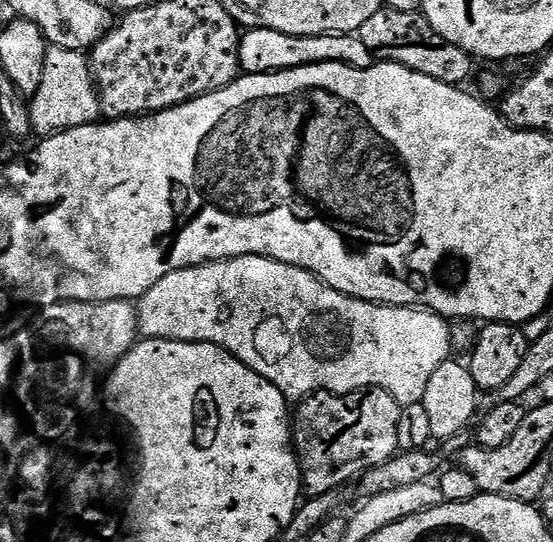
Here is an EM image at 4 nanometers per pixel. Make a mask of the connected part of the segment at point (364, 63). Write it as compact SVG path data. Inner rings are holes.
M253 28L242 33L239 41L240 69L244 73L284 72L287 68L300 68L310 64L348 64L351 68L369 68L373 57L369 46L361 42L357 34L336 34L334 36L290 36L268 28Z

